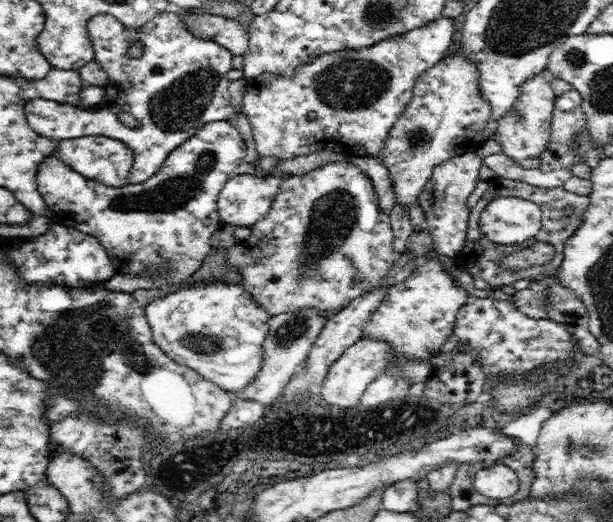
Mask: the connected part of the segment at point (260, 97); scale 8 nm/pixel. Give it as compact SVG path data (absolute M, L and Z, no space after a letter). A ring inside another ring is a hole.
M442 17L421 28L385 38L371 47L323 54L301 64L293 76L283 78L272 72L263 72L249 80L247 86L250 94L242 100L242 110L253 129L252 135L259 156L277 156L279 160L285 160L321 150L341 152L347 158L379 156L383 152L389 130L411 102L417 76L446 58L455 28L453 19ZM309 112L315 112L317 118L310 120Z

